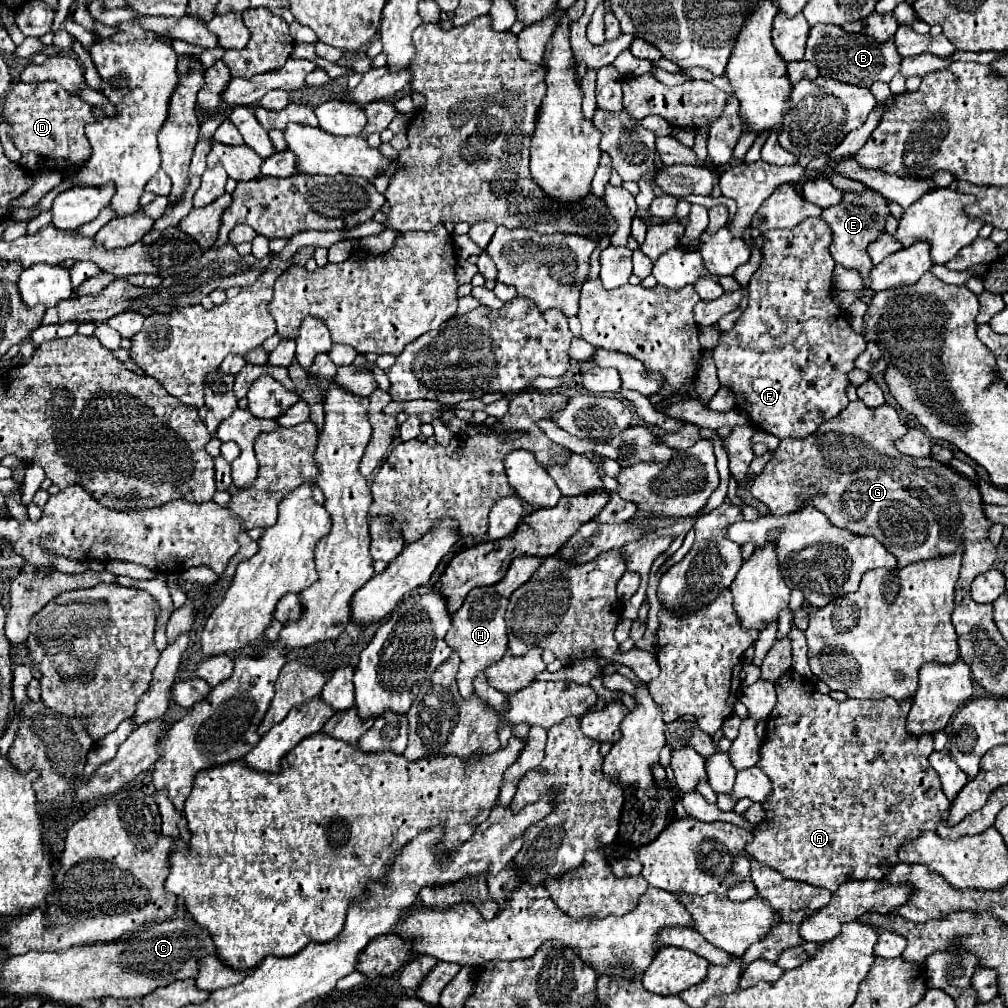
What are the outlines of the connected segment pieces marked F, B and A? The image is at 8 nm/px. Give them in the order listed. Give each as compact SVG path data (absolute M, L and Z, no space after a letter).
M819 216L819 218L807 218L805 222L801 222L799 226L791 228L791 230L769 230L763 234L763 248L761 248L761 254L763 254L763 260L757 268L757 272L751 276L749 280L749 304L747 308L743 310L741 318L735 322L735 326L729 330L729 332L723 332L719 336L719 342L717 346L713 348L713 360L715 360L715 366L717 366L717 376L719 376L719 382L721 386L727 386L733 396L735 396L735 406L739 410L743 410L751 424L755 424L757 428L777 436L777 438L807 438L809 434L813 434L823 422L835 418L847 404L847 396L845 396L845 388L849 386L849 378L847 374L855 368L855 358L865 350L867 342L863 340L861 334L857 334L849 322L847 322L847 316L845 312L833 302L833 284L831 284L831 276L833 276L833 268L835 268L835 262L829 254L829 242L831 242L831 230L827 226L827 222Z
M829 24L811 26L809 38L807 38L805 60L813 62L819 68L821 76L829 76L839 82L865 86L865 88L869 88L877 80L891 82L891 78L899 72L899 66L901 66L901 56L895 48L893 38L881 44L875 38L863 36L863 34L849 34L843 28L829 26Z
M787 672L785 676L781 676L775 682L775 690L777 690L777 704L771 716L767 718L767 734L759 748L759 762L757 762L757 768L761 768L769 776L773 790L769 798L761 804L765 810L765 818L755 826L753 840L749 842L749 846L745 846L747 854L753 856L757 862L781 872L789 880L807 882L811 886L821 886L831 892L835 892L841 884L849 880L883 880L889 874L889 870L899 862L897 850L907 840L917 838L917 834L921 834L923 830L935 830L937 822L943 818L943 812L949 810L951 802L945 798L941 790L941 780L937 778L937 772L929 766L929 760L927 760L929 754L933 752L933 734L921 734L921 738L913 738L913 734L905 730L907 714L911 710L911 698L901 702L895 702L893 698L885 698L885 700L847 698L845 702L837 702L825 694L815 694L813 684L807 678L799 676L797 672Z

